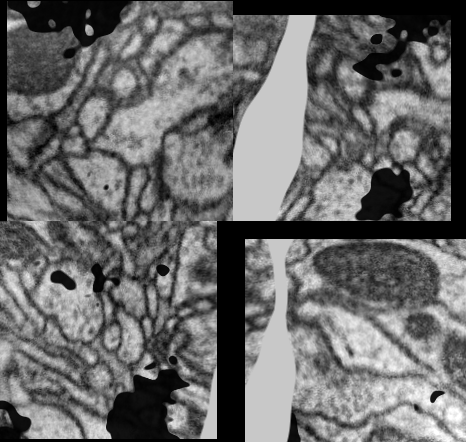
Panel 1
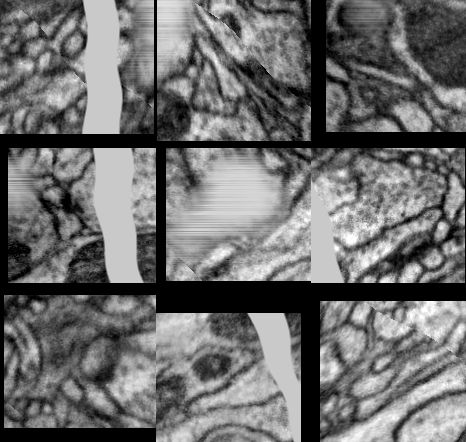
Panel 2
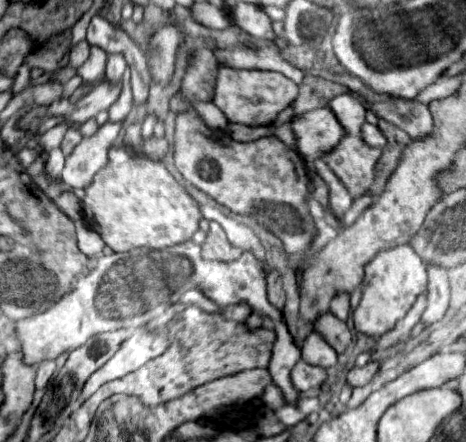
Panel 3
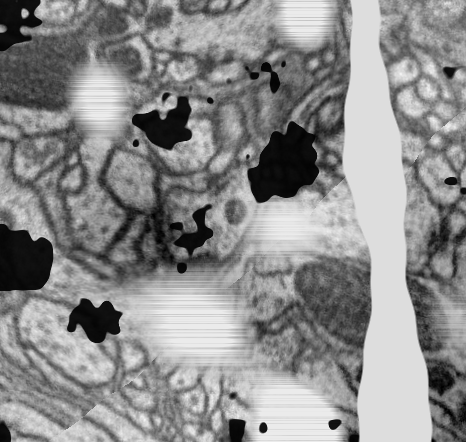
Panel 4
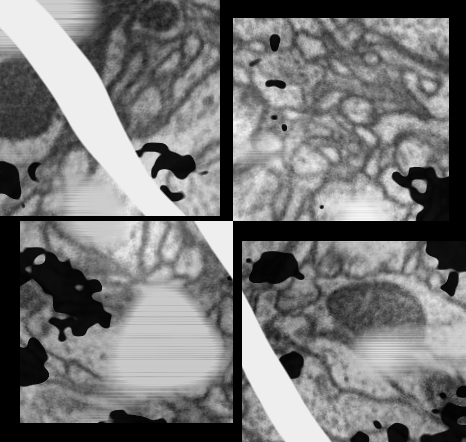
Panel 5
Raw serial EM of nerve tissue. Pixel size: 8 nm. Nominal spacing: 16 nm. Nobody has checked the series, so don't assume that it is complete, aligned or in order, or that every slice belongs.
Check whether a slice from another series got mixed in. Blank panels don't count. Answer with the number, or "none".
none

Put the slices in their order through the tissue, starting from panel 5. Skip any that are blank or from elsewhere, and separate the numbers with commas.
5, 1, 2, 4, 3

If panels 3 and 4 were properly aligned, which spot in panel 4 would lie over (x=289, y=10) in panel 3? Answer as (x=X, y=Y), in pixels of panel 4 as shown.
(x=147, y=51)

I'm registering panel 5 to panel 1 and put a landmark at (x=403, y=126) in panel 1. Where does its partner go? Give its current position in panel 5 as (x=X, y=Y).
(x=408, y=138)

